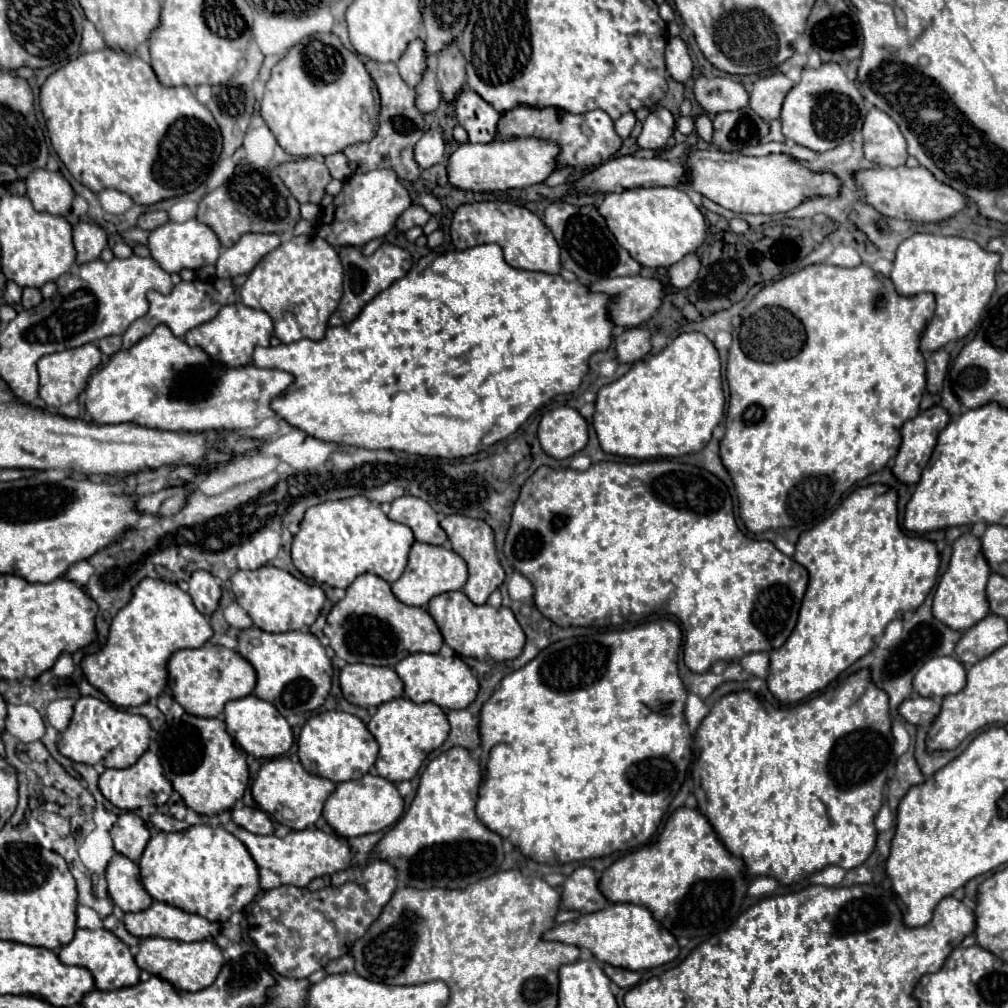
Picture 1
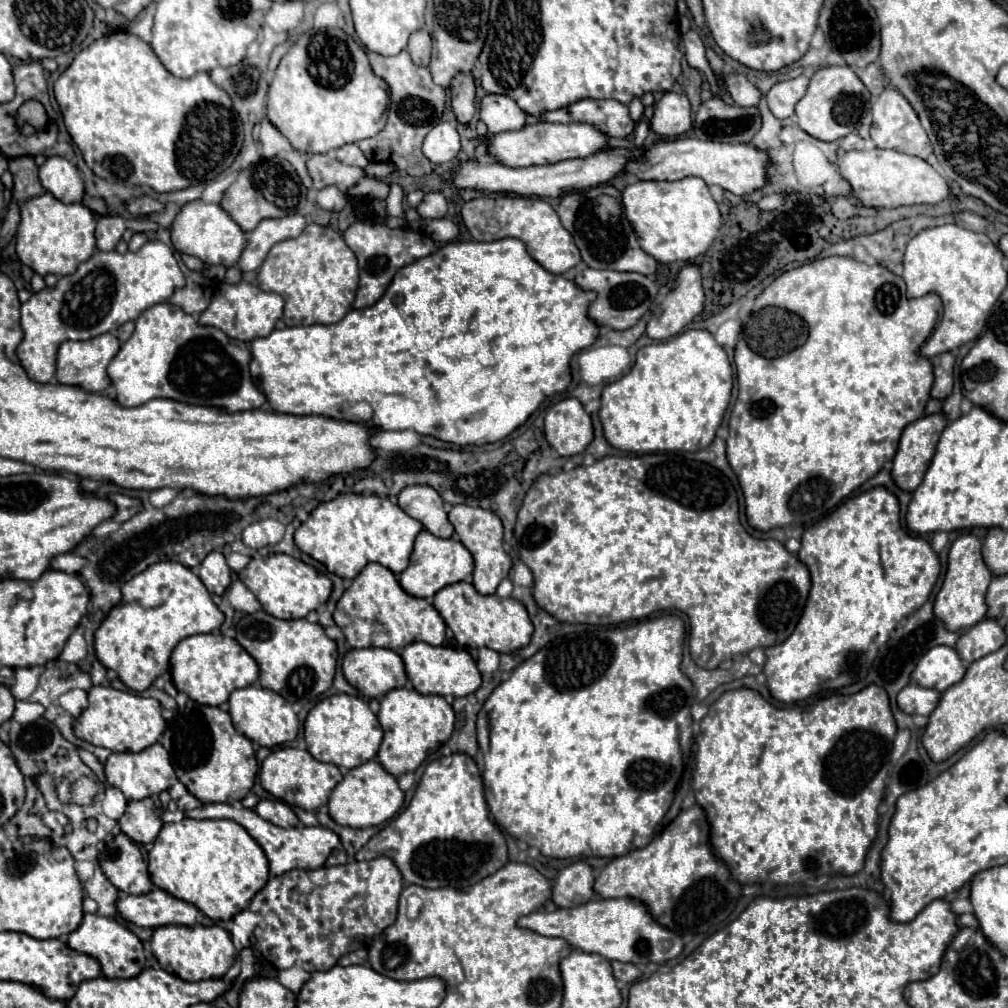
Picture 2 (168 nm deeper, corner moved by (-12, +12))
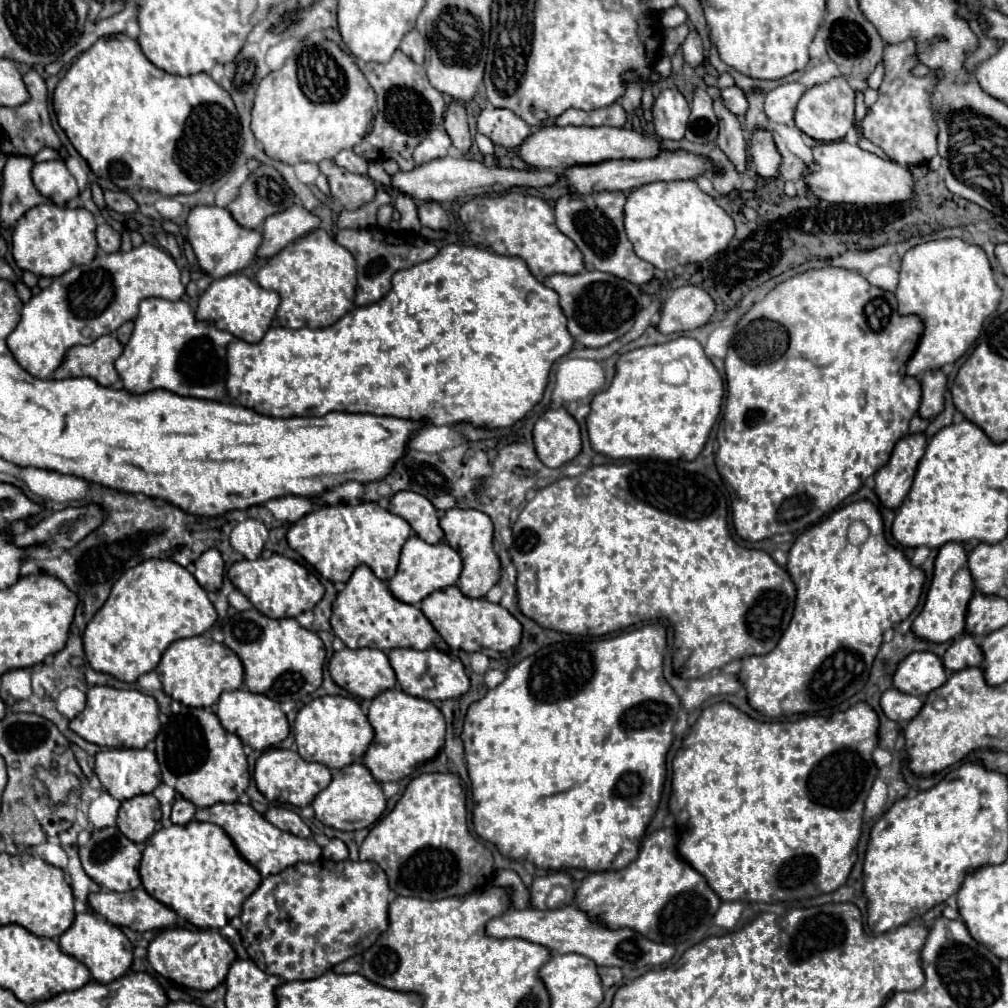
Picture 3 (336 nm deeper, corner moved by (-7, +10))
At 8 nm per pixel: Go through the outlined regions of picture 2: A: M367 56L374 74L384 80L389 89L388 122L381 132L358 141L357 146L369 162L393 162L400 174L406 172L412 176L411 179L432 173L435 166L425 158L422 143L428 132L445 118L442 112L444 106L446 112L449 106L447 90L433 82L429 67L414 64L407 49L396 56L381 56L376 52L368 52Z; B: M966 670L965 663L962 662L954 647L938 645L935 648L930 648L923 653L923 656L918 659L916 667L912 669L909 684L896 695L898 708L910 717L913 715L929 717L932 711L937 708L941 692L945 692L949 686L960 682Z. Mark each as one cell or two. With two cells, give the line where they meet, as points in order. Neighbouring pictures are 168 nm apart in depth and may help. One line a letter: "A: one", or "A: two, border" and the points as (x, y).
A: one
B: two, border (910, 682), (915, 682), (924, 687), (935, 688), (940, 692)

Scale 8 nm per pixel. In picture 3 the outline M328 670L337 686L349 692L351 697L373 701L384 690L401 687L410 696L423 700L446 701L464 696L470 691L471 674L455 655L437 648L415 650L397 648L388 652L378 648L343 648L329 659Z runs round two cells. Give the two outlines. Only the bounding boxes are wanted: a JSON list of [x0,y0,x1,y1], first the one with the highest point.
[[328,648,398,701],[387,648,471,701]]

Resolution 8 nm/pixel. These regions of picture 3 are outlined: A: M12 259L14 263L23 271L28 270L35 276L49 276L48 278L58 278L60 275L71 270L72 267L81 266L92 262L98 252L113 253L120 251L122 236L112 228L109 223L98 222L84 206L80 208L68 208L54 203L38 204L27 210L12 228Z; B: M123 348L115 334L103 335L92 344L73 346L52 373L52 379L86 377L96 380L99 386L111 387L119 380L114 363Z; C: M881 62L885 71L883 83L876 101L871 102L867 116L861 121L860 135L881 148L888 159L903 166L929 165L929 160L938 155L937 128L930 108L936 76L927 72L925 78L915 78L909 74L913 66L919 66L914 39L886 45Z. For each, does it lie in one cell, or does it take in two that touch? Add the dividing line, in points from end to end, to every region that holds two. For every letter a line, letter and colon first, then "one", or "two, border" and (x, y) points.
A: two, border (97, 221), (95, 225), (95, 239), (99, 251)
B: one
C: one

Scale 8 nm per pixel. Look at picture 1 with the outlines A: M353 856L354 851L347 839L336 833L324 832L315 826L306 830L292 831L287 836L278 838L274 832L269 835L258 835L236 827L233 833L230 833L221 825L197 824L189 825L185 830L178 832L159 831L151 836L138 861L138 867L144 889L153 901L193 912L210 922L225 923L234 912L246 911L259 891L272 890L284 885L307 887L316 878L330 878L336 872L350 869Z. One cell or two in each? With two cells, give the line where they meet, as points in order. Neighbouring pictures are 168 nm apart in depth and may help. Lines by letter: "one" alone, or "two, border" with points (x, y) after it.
A: two, border (233, 832), (257, 865), (261, 889)

